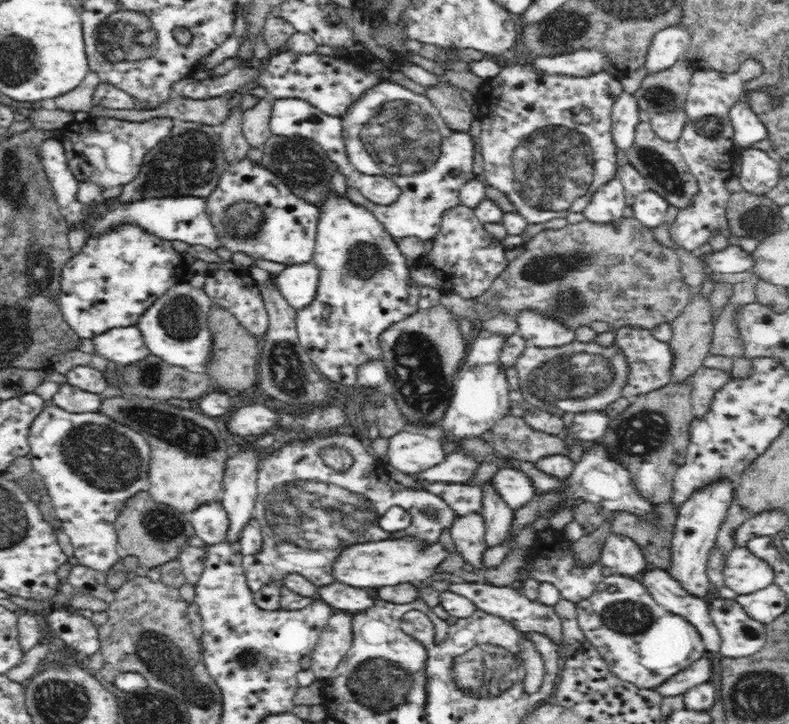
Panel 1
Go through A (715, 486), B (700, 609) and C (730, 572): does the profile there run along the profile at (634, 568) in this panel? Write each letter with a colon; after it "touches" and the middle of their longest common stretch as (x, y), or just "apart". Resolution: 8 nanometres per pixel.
A: apart
B: touches (643, 573)
C: apart

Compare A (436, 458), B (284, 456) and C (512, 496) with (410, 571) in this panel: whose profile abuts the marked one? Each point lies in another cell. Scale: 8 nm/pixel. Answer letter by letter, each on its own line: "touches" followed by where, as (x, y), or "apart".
A: apart
B: touches (378, 541)
C: apart

